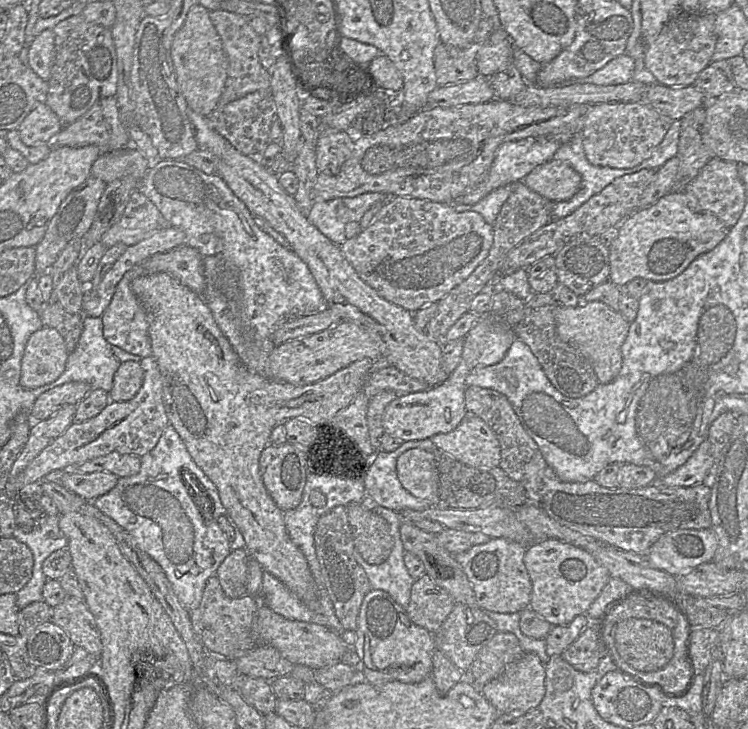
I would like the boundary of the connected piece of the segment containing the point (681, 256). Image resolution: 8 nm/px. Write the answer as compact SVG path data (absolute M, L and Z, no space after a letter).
M685 192L668 193L652 206L634 211L618 228L619 234L609 246L609 281L621 289L635 278L675 278L698 256L714 249L730 229L713 214L692 208Z

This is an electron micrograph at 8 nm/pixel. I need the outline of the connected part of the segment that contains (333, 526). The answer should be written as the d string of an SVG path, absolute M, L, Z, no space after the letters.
M336 506L330 512L319 518L314 531L314 544L325 587L333 604L335 615L345 633L355 633L361 604L365 596L372 590L372 587L364 569L357 563L353 556L355 546L348 522L346 506Z

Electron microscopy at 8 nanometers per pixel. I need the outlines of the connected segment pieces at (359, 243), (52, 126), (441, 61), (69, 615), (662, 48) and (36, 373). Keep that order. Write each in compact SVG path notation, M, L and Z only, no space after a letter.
M391 197L374 216L373 221L358 235L348 238L342 245L341 251L354 267L358 275L381 297L387 301L415 312L431 303L436 303L446 296L455 286L467 279L478 265L487 257L493 244L493 225L486 223L484 218L475 211L457 212L452 205L438 203L425 199L406 197Z
M37 105L18 127L21 141L26 146L51 144L64 126L57 115L46 105Z
M473 42L465 48L440 43L434 52L434 69L438 87L464 83L479 75L477 55L481 44Z
M66 596L60 604L53 607L51 621L68 634L75 647L82 647L97 659L100 658L101 634L83 599Z
M678 13L668 21L644 53L645 68L654 76L656 83L668 87L692 86L699 74L711 63L717 41L715 21L716 15L691 13Z
M43 326L27 342L20 385L25 389L36 389L54 382L64 372L68 355L59 332Z

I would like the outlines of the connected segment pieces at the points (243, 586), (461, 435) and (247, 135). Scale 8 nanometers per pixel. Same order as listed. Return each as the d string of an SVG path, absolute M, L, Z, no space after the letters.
M246 548L231 551L219 565L215 576L229 598L247 594L247 563L250 555Z
M468 415L453 431L430 438L459 462L473 468L493 468L500 464L499 441L481 418Z
M261 89L216 109L208 116L210 126L245 156L262 156L270 142L270 129L277 119L277 107L271 90Z

